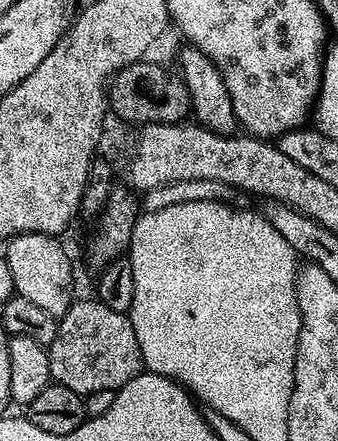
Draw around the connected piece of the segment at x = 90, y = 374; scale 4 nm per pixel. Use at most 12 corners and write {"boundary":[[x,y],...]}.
{"boundary":[[74,300],[47,348],[52,380],[80,395],[143,369],[128,316]]}

